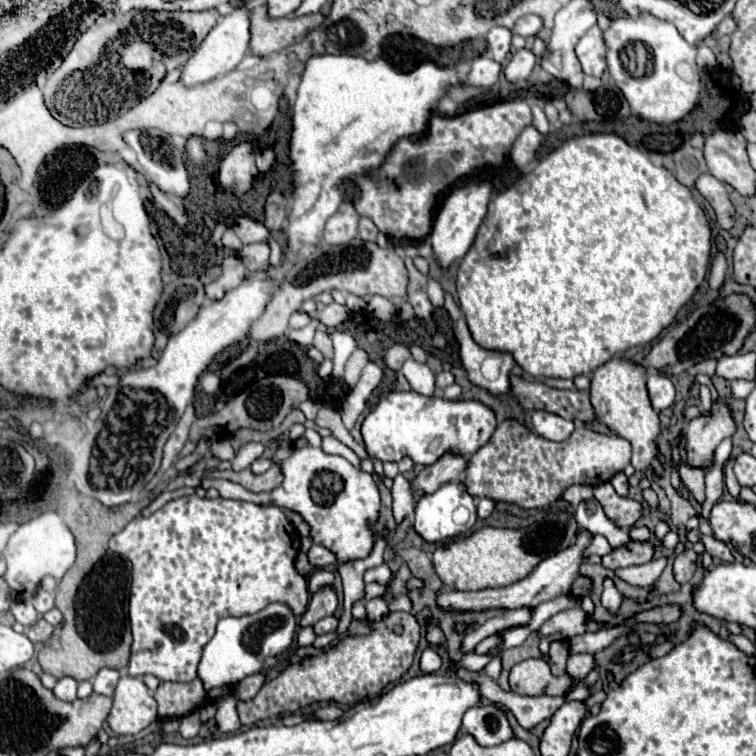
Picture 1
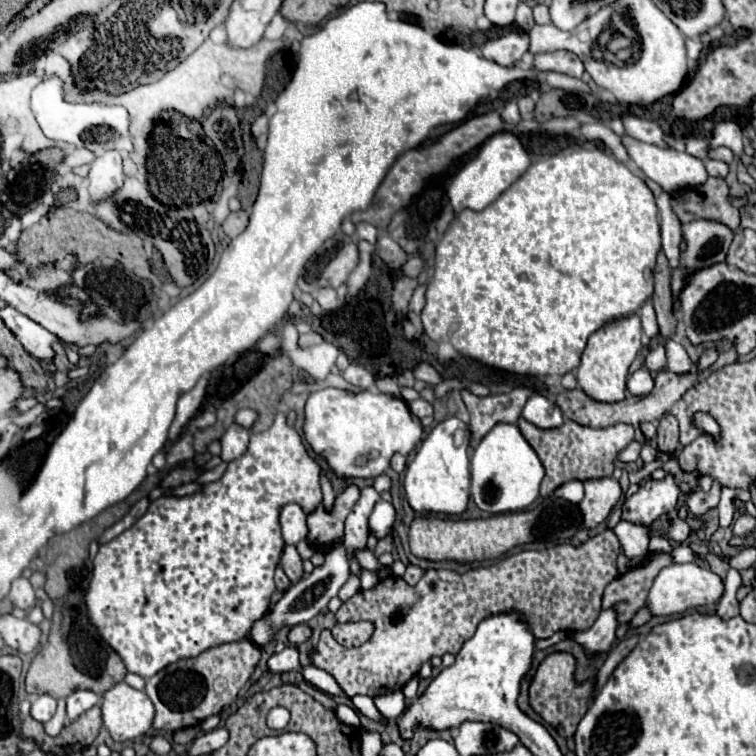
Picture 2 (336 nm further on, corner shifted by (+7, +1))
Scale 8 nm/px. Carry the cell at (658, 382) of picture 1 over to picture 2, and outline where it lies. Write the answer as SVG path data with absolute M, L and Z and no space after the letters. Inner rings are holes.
M641 368L637 372L633 372L627 380L627 390L629 394L633 396L643 396L643 394L649 394L653 390L653 378L649 374L647 368Z

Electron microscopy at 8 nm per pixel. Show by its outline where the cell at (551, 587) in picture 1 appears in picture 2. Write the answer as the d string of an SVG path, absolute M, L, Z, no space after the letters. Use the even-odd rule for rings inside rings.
M599 478L585 482L585 498L579 508L583 514L583 528L595 528L605 522L611 508L621 498L619 482L613 478Z

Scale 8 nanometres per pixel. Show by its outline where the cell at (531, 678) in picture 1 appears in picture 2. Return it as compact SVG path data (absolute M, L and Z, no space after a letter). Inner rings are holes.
M553 652L539 664L539 668L531 680L531 686L529 686L531 708L565 738L575 734L579 720L585 716L585 712L589 708L589 700L591 700L591 692L593 692L593 688L591 688L593 680L589 680L589 688L583 684L577 686L573 680L573 670L575 670L575 658L571 654Z

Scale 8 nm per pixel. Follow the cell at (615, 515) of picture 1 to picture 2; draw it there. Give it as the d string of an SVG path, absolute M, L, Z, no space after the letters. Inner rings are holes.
M667 474L663 480L649 478L639 486L637 494L623 502L621 518L635 524L651 524L675 510L679 496L681 488L673 474Z

